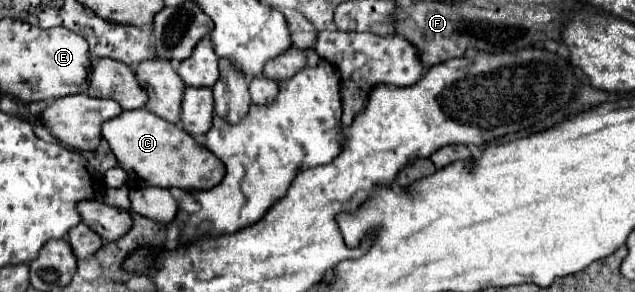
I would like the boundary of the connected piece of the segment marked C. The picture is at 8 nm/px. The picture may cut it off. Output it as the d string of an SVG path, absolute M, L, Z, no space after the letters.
M134 109L134 111L122 111L118 117L106 121L102 125L102 137L108 141L110 151L118 159L118 165L130 175L130 171L136 175L136 179L144 185L156 185L156 187L180 187L180 189L210 189L216 187L224 177L224 163L216 159L204 145L196 143L184 129L180 129L174 123L168 123L160 117L156 117L148 109Z

